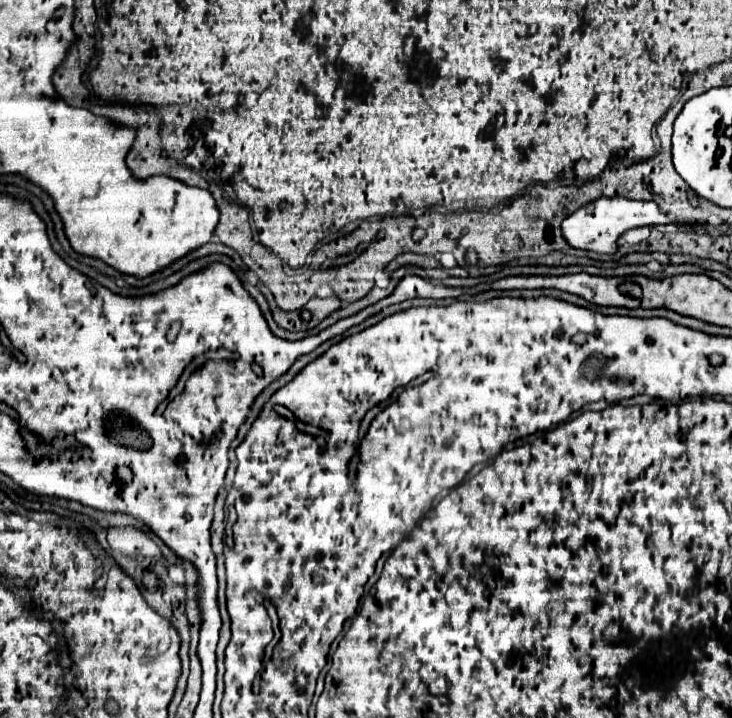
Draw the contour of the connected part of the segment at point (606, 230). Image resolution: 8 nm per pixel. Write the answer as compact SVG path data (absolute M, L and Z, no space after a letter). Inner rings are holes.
M601 197L593 203L583 205L581 209L577 209L573 215L569 215L563 221L563 237L565 241L577 249L579 241L613 241L617 247L617 239L633 229L633 227L653 227L653 225L667 225L671 223L671 219L657 207L657 203L653 201L635 201L635 199L625 199L625 197Z

